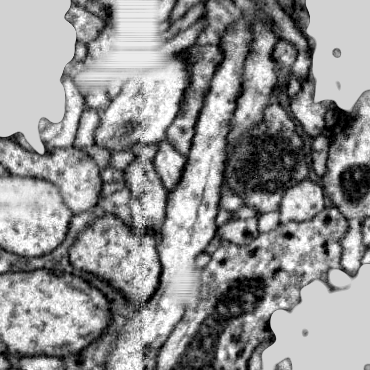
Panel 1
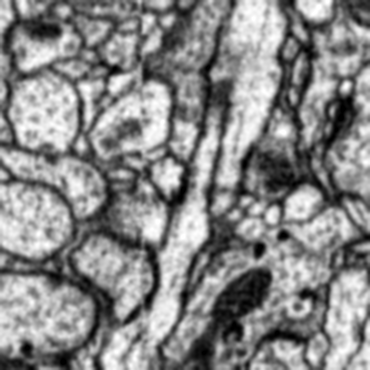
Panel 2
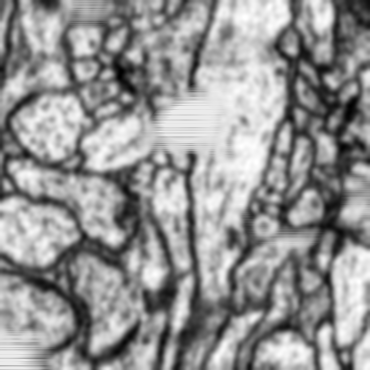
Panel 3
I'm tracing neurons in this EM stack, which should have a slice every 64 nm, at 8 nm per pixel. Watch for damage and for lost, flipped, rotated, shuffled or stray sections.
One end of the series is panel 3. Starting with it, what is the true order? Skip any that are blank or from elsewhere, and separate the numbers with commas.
3, 2, 1

